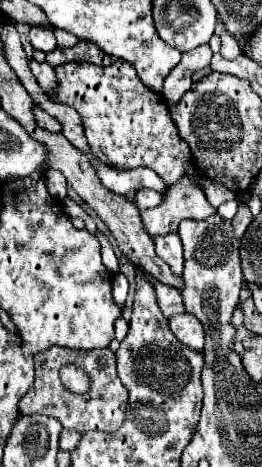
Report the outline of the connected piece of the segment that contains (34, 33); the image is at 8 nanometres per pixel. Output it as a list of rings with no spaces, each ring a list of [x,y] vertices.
[[[33,26],[33,28],[31,28],[31,32],[29,32],[29,40],[31,40],[33,48],[43,50],[43,52],[51,52],[51,50],[57,46],[55,36],[53,36],[53,30],[39,28],[39,26]]]

